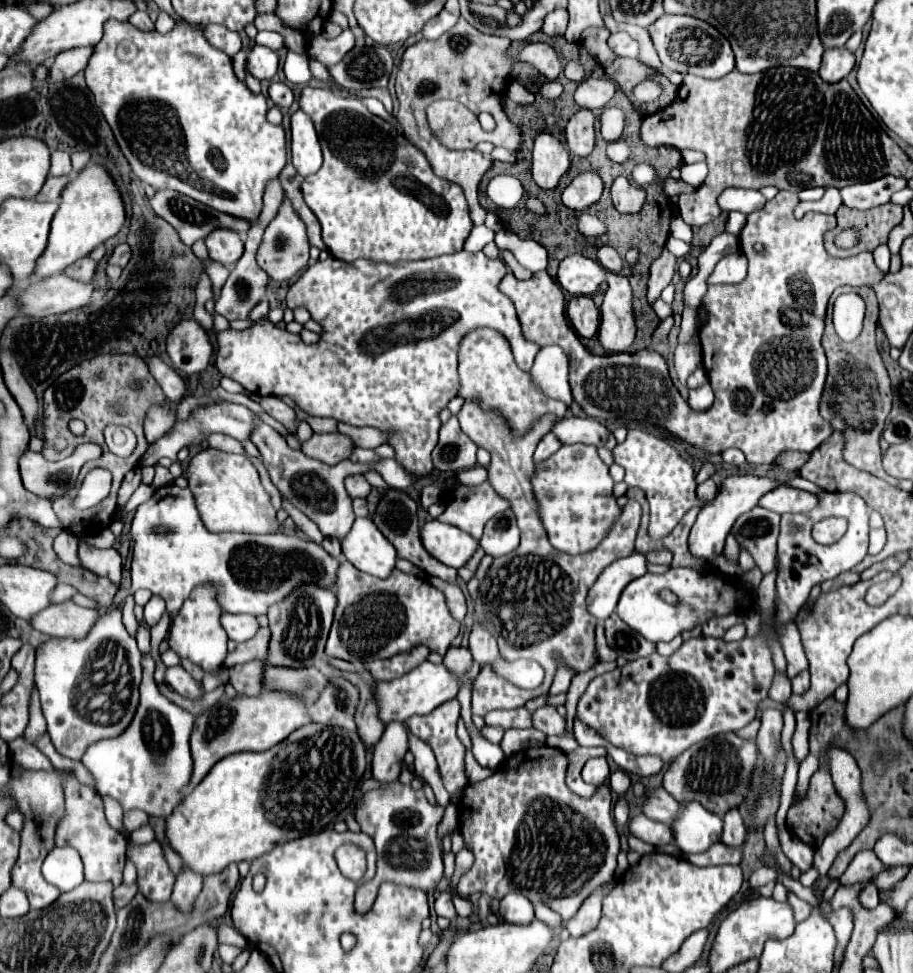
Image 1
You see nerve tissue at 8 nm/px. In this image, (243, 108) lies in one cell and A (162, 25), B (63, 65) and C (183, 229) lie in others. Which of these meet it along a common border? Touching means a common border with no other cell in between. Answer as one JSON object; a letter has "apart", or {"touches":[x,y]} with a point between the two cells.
{"A":{"touches":[164,33]},"B":{"touches":[88,59]},"C":{"touches":[214,208]}}

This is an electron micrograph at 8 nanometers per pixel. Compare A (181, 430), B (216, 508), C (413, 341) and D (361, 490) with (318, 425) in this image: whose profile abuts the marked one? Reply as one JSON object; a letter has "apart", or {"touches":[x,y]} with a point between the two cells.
{"A":"apart","B":"apart","C":{"touches":[306,412]},"D":"apart"}

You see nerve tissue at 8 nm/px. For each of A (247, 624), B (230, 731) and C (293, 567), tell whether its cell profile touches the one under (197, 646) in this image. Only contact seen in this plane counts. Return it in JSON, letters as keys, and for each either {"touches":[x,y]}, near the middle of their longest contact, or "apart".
{"A":{"touches":[222,626]},"B":"apart","C":{"touches":[197,588]}}

